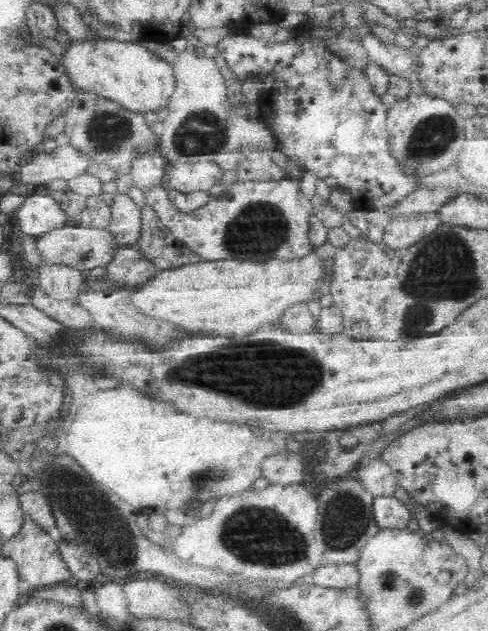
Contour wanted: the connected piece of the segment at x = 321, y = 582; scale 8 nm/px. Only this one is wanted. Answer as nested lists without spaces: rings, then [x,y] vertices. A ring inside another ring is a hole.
[[[357,563],[328,565],[317,568],[309,581],[323,588],[341,590],[360,582],[361,574]]]

